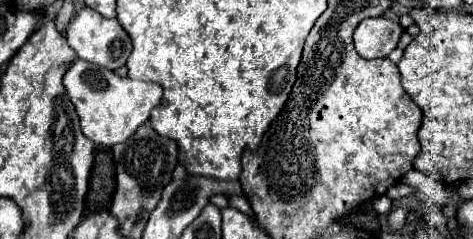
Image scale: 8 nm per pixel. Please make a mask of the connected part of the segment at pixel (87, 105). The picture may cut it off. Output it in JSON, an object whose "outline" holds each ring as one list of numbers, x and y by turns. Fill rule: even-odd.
{"outline":[[76,59,66,71,64,87,80,117,82,133,102,147,112,147,132,137,136,127,148,121,152,107,156,107,162,99,162,87,158,83,120,77,110,69,92,65,82,59]]}

